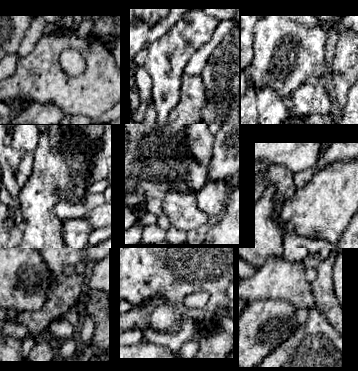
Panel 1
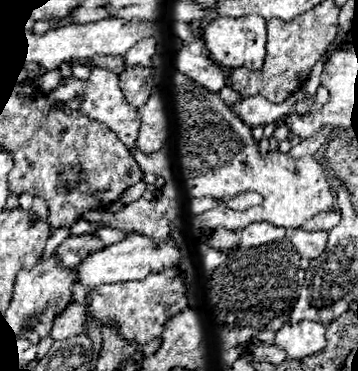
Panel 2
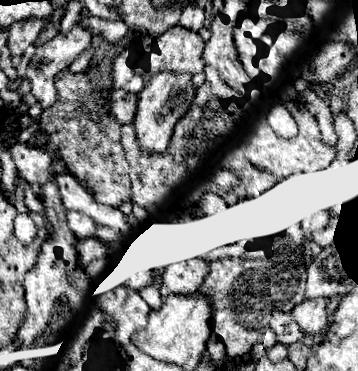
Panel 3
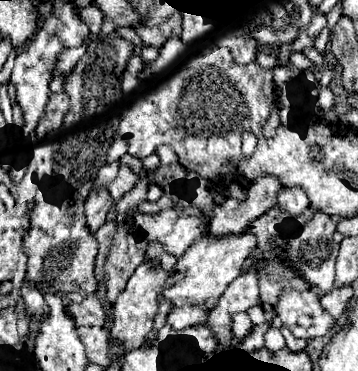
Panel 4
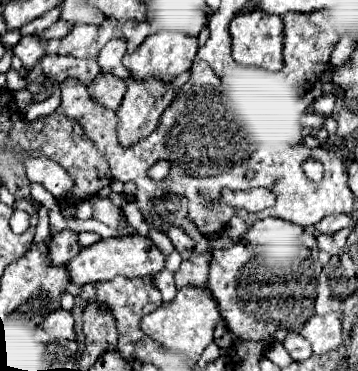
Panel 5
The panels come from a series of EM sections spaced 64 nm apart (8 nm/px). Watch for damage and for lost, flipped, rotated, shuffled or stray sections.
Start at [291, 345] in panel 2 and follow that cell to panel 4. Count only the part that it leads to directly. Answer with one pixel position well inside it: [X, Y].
[335, 303]

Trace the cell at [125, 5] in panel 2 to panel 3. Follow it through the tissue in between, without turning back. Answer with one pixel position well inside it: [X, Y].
[136, 11]

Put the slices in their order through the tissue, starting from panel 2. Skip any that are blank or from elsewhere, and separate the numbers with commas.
2, 5, 3, 1, 4

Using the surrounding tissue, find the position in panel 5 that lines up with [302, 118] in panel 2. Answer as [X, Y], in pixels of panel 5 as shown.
[320, 116]

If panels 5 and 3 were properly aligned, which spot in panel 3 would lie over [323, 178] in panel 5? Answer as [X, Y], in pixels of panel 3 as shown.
[294, 132]

